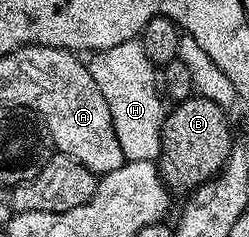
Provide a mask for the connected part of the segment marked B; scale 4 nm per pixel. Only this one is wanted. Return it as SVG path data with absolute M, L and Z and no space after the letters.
M197 94L179 100L167 111L162 127L162 154L156 163L171 193L189 194L208 182L224 166L232 147L227 109Z

